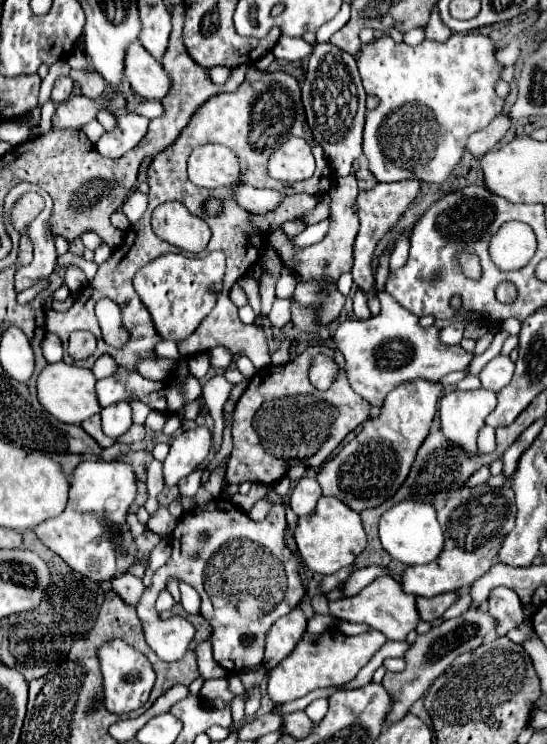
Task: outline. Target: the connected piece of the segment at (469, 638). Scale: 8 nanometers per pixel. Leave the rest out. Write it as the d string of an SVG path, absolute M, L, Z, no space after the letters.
M469 609L455 619L443 621L439 627L433 627L429 633L419 635L417 641L411 645L411 649L405 653L405 663L407 663L405 669L399 671L399 673L389 673L387 671L385 677L383 677L383 687L393 697L393 705L391 705L389 717L385 717L385 725L399 721L409 711L409 707L419 697L423 697L423 693L429 689L431 681L435 681L451 665L451 661L457 655L477 649L481 645L483 637L485 637L485 633L491 631L493 627L495 627L495 619L489 613Z

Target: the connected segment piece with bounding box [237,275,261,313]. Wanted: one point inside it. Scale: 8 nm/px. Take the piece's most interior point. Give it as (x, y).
(251, 287)

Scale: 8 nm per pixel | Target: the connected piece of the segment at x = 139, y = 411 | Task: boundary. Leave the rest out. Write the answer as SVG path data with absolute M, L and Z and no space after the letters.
M135 401L135 403L131 403L131 409L133 409L133 423L145 423L145 417L149 415L149 407L145 405L145 403L141 403L141 401Z

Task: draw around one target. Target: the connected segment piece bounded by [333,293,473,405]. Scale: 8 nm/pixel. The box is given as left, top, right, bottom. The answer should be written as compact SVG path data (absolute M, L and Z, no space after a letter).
M381 293L381 313L367 319L347 319L335 333L335 347L347 359L349 383L363 399L371 405L381 405L385 395L397 385L411 379L437 381L451 371L461 371L473 359L471 353L463 351L461 345L441 345L439 329L435 325L423 329L419 319L413 317L405 307L397 305L389 293Z

